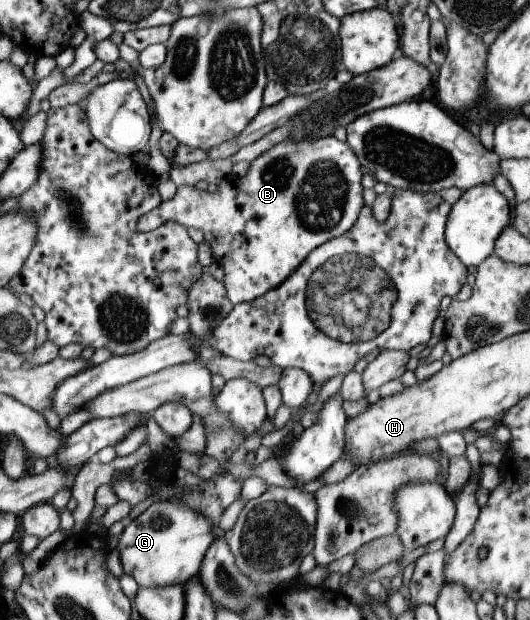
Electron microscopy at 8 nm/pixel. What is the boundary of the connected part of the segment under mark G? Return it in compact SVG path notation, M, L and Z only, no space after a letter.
M154 502L123 529L116 548L123 573L132 576L142 588L175 585L185 588L199 573L206 551L214 543L213 524L208 517L190 509L186 503Z

